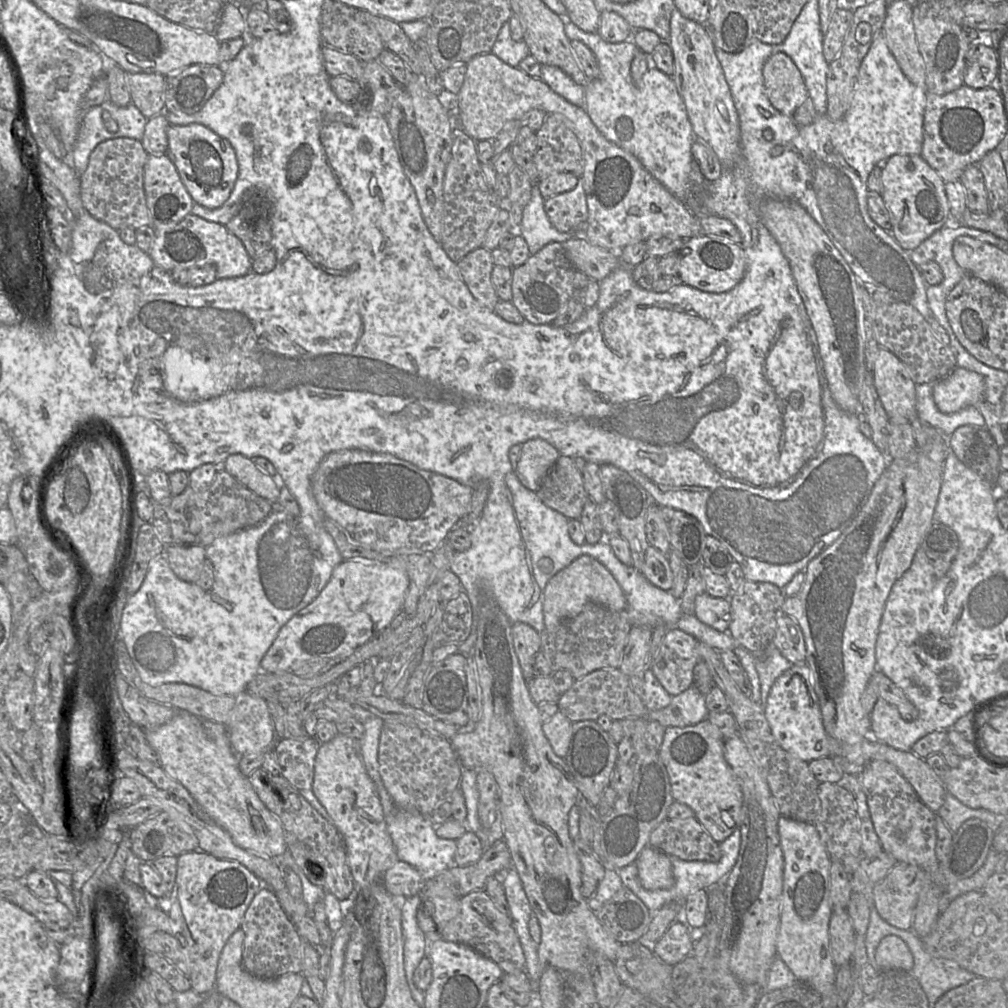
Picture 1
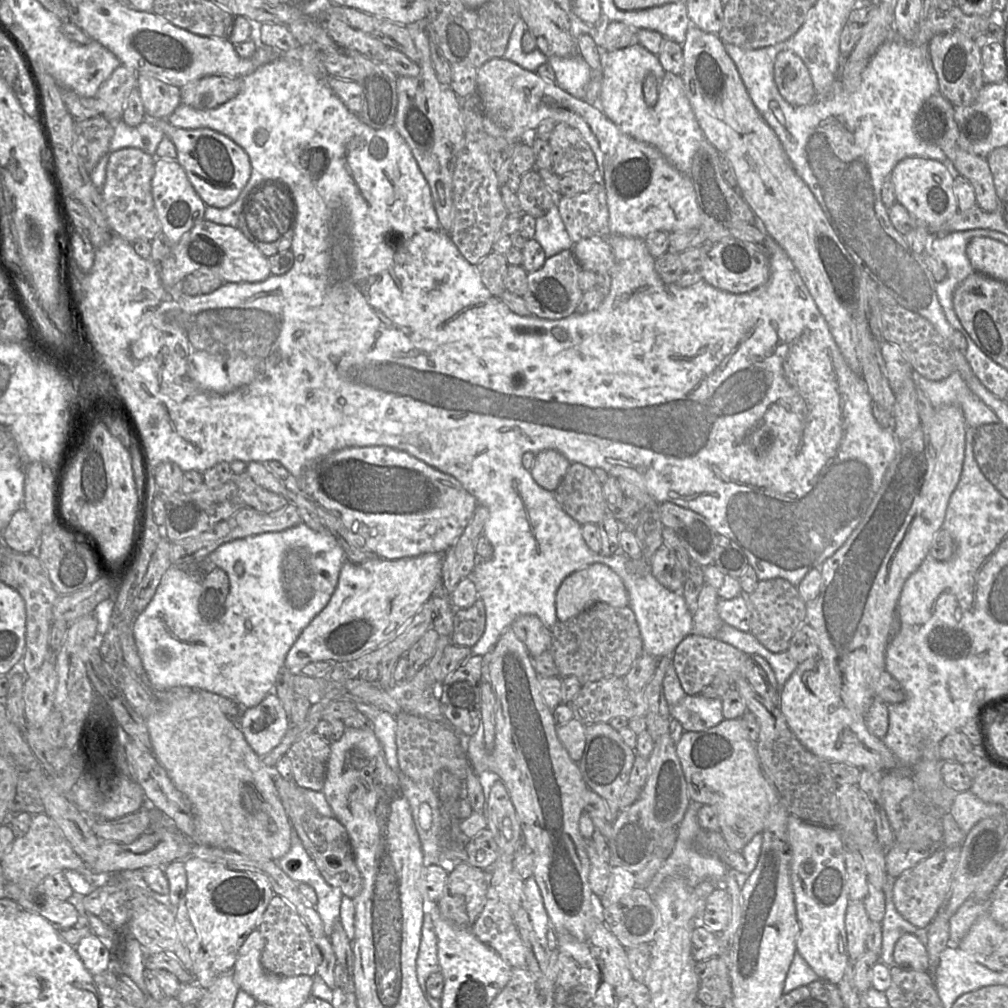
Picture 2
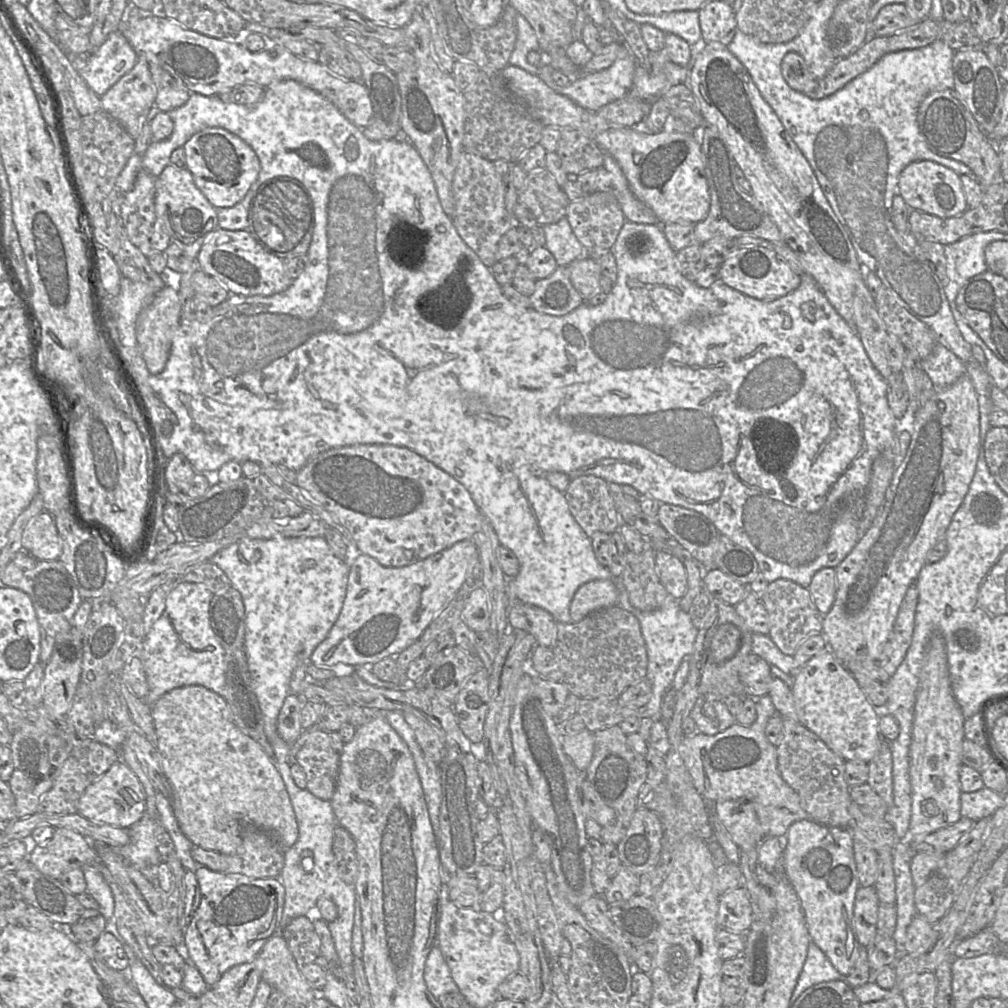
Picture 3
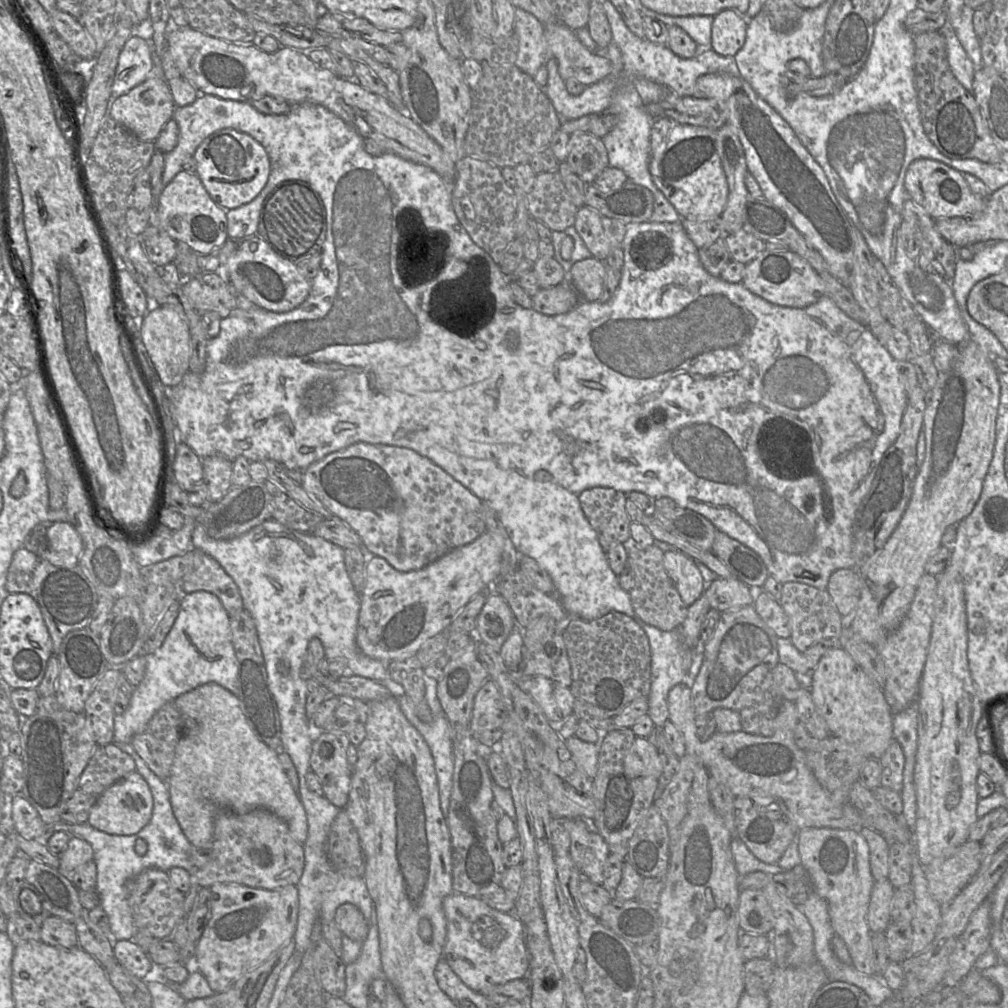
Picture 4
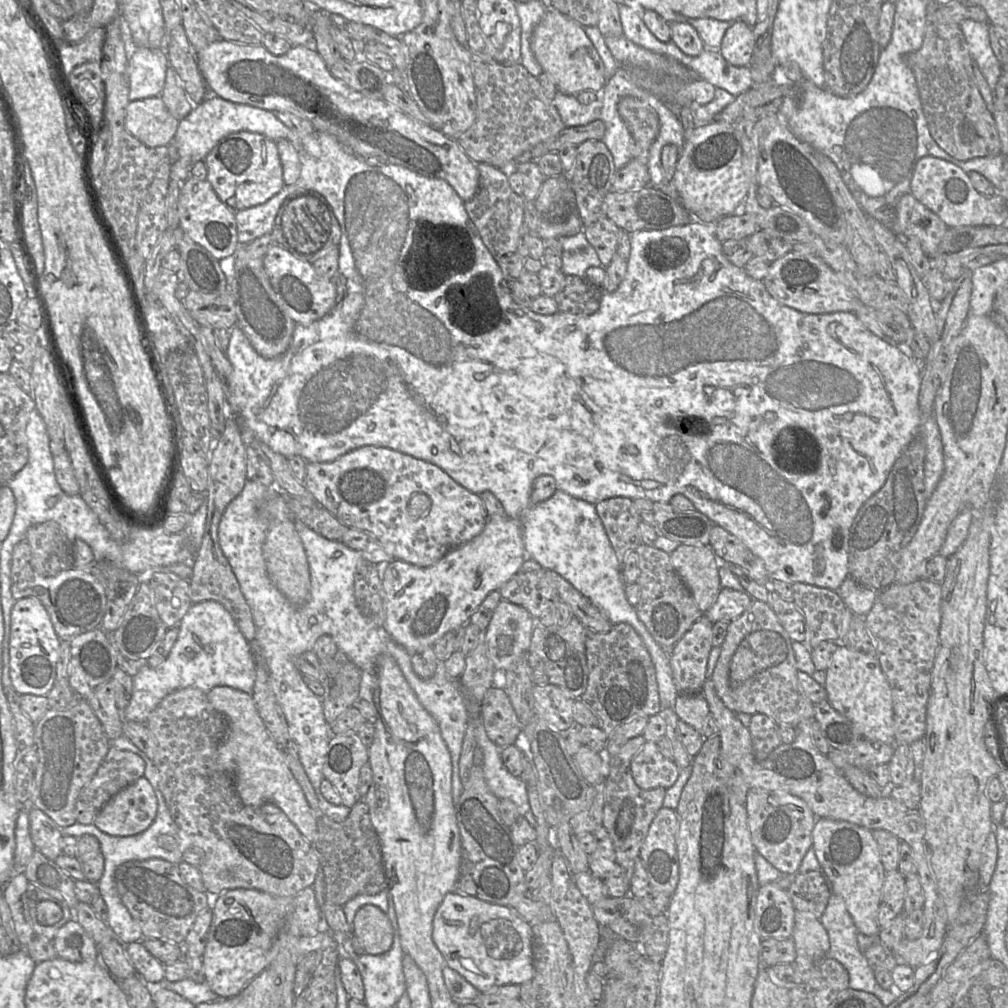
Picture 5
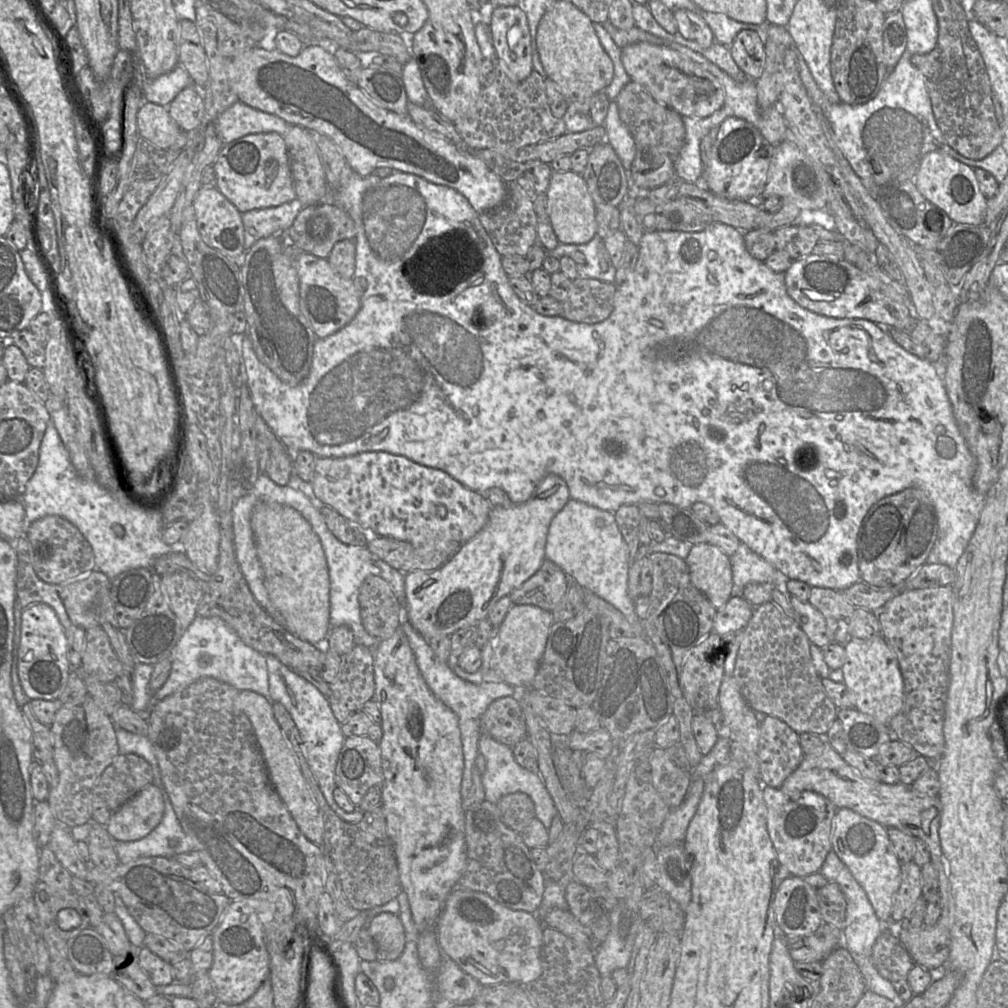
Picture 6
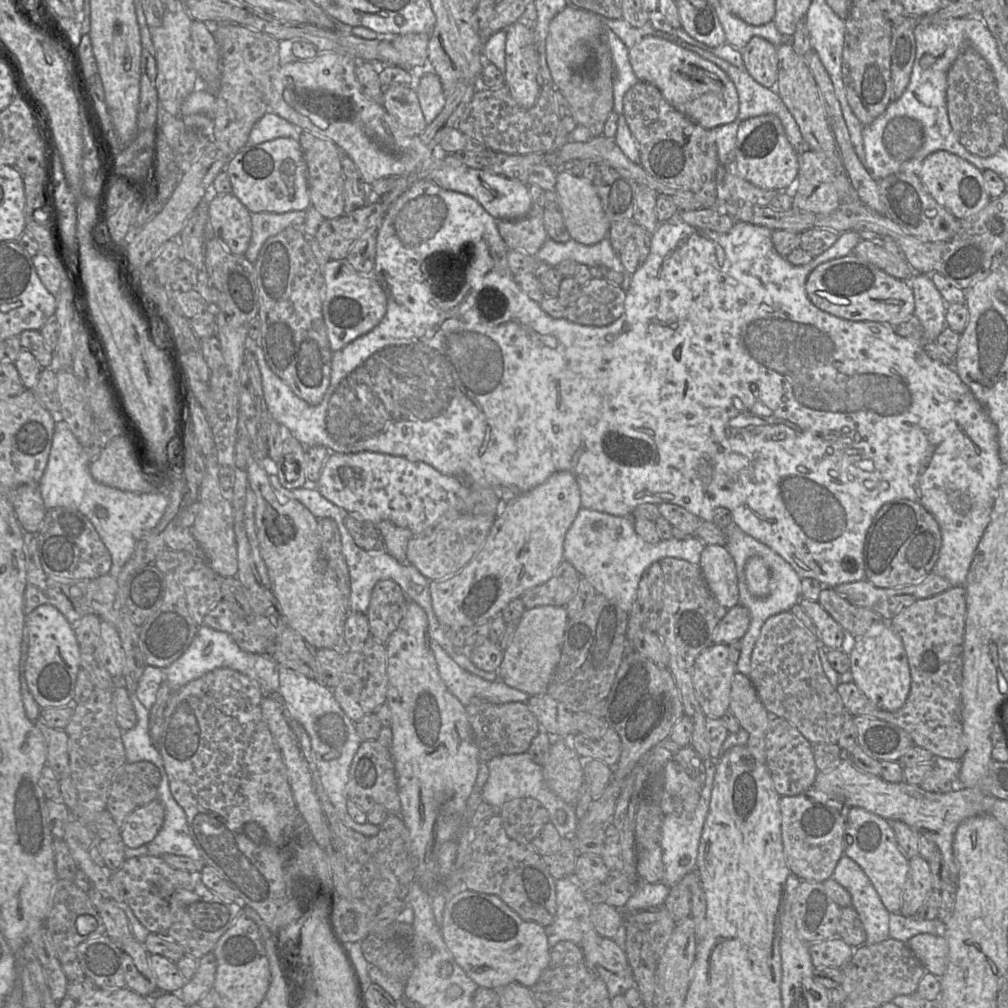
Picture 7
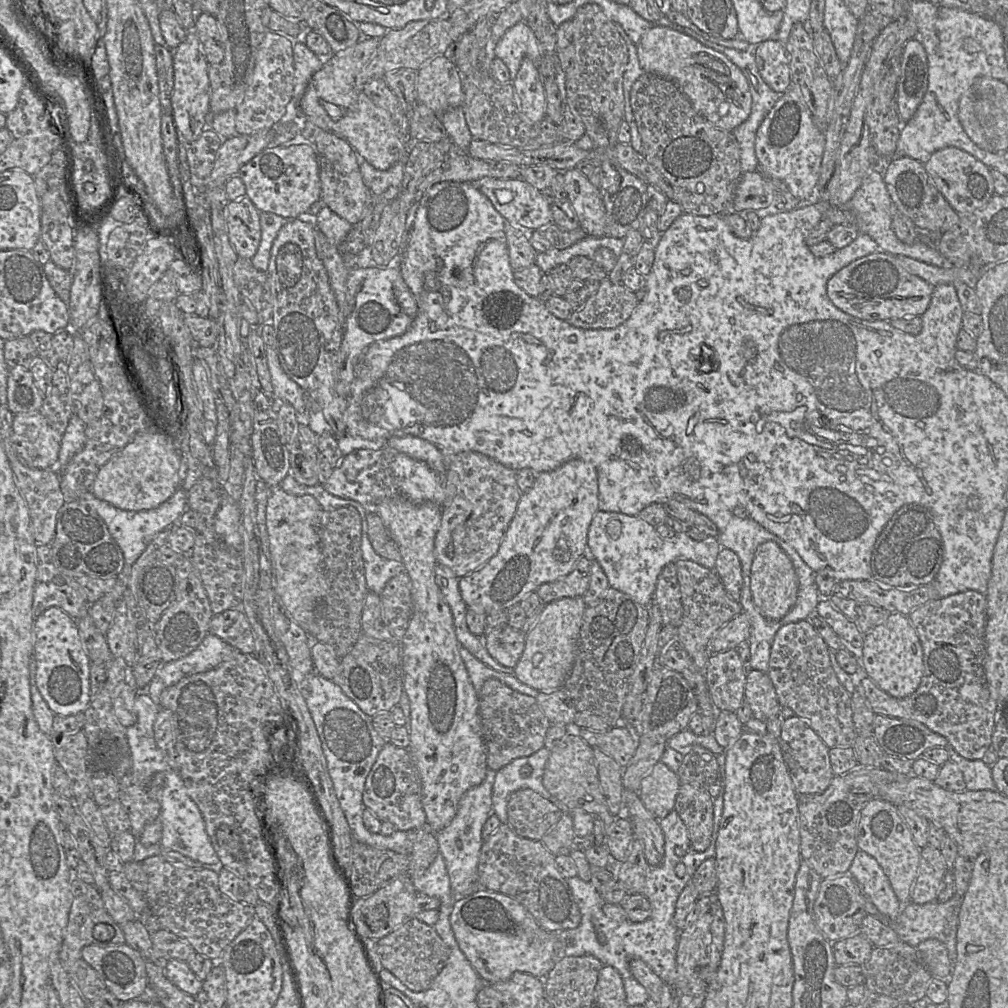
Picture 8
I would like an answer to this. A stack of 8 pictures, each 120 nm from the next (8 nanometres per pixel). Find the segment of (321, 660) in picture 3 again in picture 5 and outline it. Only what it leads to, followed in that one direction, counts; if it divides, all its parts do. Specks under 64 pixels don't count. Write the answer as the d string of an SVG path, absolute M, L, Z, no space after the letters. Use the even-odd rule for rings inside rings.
M504 514L489 516L479 535L448 552L433 566L422 568L401 560L374 564L385 593L386 617L383 628L396 644L408 652L417 652L432 646L447 632L469 623L471 615L486 596L494 590L499 591L501 586L518 571L526 558L520 523Z

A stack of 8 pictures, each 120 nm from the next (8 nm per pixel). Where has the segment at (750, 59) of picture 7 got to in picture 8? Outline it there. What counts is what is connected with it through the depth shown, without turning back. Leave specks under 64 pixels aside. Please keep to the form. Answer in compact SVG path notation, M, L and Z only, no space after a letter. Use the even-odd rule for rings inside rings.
M776 39L763 41L754 47L757 69L775 92L784 94L792 85L790 57L786 45Z

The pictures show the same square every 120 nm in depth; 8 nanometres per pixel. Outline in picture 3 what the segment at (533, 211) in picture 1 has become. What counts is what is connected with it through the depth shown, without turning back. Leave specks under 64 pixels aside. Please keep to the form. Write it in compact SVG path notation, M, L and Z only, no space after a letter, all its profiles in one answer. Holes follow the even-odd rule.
M565 217L555 224L543 226L543 231L545 248L553 255L558 266L568 267L574 260L587 256Z

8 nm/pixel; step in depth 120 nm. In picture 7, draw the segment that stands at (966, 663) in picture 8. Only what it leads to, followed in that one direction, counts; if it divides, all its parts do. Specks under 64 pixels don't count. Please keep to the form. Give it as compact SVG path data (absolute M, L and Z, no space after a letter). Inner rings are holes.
M952 586L938 595L917 600L903 608L888 622L903 643L910 667L911 688L905 704L897 711L886 711L870 701L854 682L840 683L835 689L847 713L852 716L871 716L893 723L910 735L914 745L923 747L934 756L961 760L967 749L966 738L963 734L961 702L965 620L964 586Z

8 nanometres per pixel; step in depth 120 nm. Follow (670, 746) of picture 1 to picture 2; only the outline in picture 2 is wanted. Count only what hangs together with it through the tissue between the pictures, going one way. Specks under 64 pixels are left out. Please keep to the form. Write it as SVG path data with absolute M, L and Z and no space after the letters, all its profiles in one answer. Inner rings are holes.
M741 718L724 719L718 725L704 731L685 731L676 743L691 802L715 808L719 832L729 848L741 853L757 834L761 834L772 805L778 802L779 794L764 775L757 755L756 744L751 741Z

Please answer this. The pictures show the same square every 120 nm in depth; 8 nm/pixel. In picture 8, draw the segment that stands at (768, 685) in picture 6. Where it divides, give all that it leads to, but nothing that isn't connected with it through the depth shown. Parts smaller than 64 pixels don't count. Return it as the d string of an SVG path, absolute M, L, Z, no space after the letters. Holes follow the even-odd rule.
M809 622L788 623L779 628L773 639L767 674L779 704L805 719L829 748L852 748L858 735L853 724L851 694L839 682L830 655L830 648Z

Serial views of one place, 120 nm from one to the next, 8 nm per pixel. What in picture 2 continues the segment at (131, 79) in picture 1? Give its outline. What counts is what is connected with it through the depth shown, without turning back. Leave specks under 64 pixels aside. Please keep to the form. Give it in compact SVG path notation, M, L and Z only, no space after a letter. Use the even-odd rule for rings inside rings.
M138 74L136 88L149 119L166 119L181 104L180 88L157 78Z

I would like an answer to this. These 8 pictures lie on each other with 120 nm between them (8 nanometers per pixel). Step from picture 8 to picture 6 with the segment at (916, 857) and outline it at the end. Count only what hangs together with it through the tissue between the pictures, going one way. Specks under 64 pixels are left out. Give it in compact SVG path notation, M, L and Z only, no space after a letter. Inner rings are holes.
M840 808L831 822L832 851L847 866L861 885L877 915L883 922L890 921L895 894L900 885L901 862L888 837L888 829L848 809Z

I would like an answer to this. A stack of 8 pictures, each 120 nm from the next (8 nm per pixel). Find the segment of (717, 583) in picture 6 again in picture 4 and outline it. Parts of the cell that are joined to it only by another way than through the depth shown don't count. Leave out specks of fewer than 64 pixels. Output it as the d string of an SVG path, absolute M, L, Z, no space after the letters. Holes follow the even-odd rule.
M675 549L664 553L663 565L687 607L704 593L705 582L693 558Z

